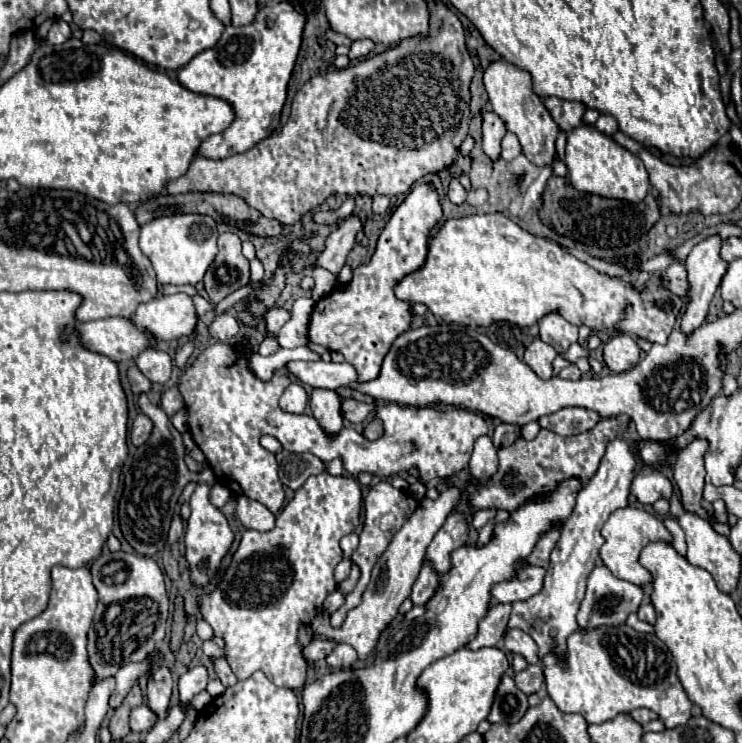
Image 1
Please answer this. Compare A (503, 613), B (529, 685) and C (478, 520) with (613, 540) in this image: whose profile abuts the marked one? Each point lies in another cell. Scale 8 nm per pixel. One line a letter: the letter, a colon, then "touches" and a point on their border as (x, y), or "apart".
A: apart
B: apart
C: apart

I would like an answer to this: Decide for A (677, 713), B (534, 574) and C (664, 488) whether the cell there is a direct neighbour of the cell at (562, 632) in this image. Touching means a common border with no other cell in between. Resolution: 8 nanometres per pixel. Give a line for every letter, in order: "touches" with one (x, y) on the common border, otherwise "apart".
A: touches (565, 647)
B: touches (534, 594)
C: touches (633, 479)

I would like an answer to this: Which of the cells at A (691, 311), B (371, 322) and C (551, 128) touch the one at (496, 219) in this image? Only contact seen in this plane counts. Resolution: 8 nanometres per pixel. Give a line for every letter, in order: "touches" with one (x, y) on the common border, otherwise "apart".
A: touches (681, 310)
B: touches (411, 272)
C: apart

